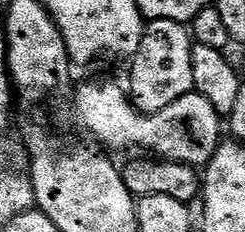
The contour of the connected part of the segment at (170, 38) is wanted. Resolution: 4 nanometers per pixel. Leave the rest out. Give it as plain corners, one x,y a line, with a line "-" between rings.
151,20
145,25
142,44
138,44
138,52
130,60
132,71
126,81
130,101
140,113
157,114
162,108
170,108
174,100
182,100
182,96
195,91
194,67
190,64
193,45
194,39
185,23

